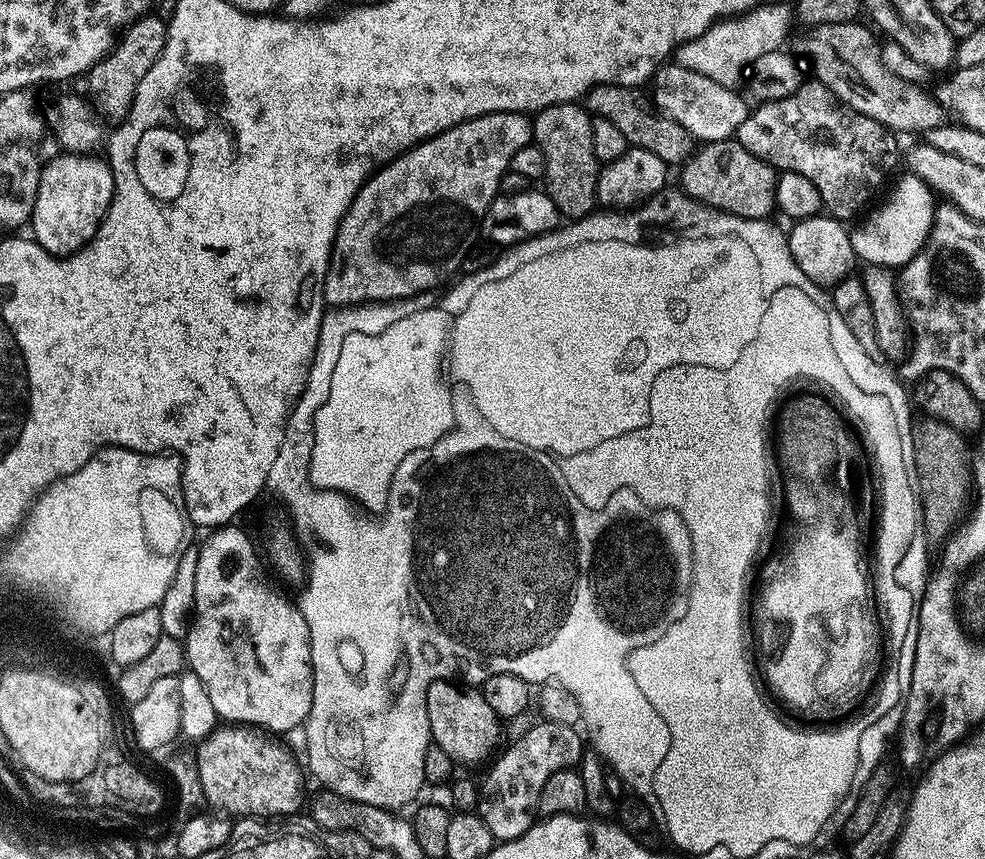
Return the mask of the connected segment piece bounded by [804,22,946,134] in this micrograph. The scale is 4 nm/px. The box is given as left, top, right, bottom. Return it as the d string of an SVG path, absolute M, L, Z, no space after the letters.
M860 23L818 24L809 31L812 33L804 40L804 52L812 59L812 68L816 71L815 79L825 84L849 108L866 114L866 118L874 118L874 122L878 122L893 133L921 132L921 134L927 134L945 123L945 105L933 93L932 97L927 92L927 87L911 84L888 69L883 60L881 45L879 43L876 45L877 33L867 23L864 23L865 25Z

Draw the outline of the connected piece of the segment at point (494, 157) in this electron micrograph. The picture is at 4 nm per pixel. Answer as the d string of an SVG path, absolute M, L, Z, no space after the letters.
M491 112L490 114L475 116L473 120L463 120L461 124L455 124L450 130L440 132L436 136L431 136L429 140L423 140L421 144L416 144L401 156L397 156L395 160L384 165L383 168L375 169L358 190L350 210L342 218L340 229L336 232L332 261L328 264L328 273L323 282L325 305L337 309L345 306L359 306L369 302L391 302L415 298L421 294L431 293L431 288L437 287L436 289L439 289L441 286L447 285L461 271L464 256L470 250L470 246L476 243L486 210L492 205L493 200L500 192L499 180L504 172L511 169L514 154L518 154L518 150L522 150L522 146L533 143L533 140L532 120L525 113Z

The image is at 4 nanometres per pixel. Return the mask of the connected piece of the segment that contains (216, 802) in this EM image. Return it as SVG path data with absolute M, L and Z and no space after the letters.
M235 722L227 726L218 726L205 740L199 741L194 767L201 782L201 788L209 805L216 807L229 817L242 818L268 816L288 816L300 808L304 800L304 788L300 785L302 764L295 760L282 745L267 731L256 726L245 726Z

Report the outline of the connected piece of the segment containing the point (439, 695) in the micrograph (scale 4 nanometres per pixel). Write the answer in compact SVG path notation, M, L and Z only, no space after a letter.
M435 680L426 690L426 710L430 718L432 743L446 750L446 754L450 754L457 765L480 764L497 751L502 721L494 714L494 710L490 710L479 687L456 680Z

